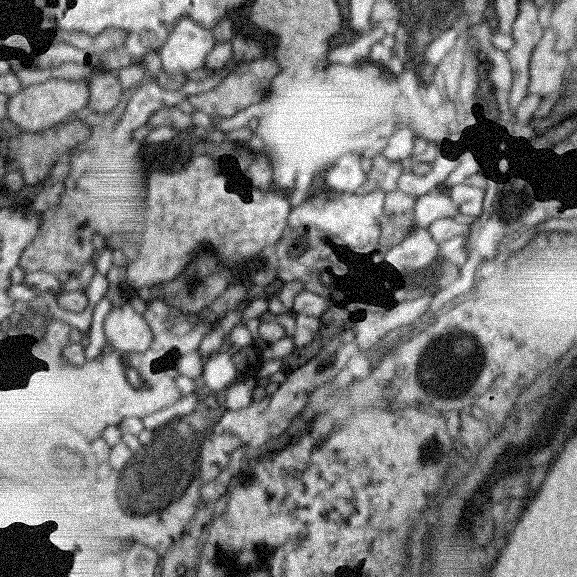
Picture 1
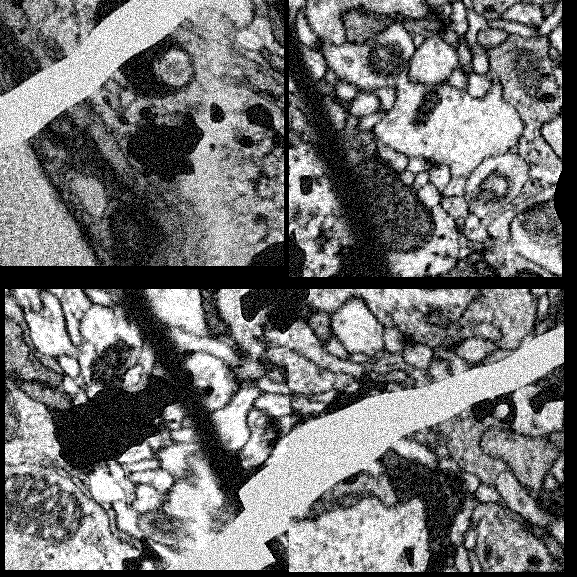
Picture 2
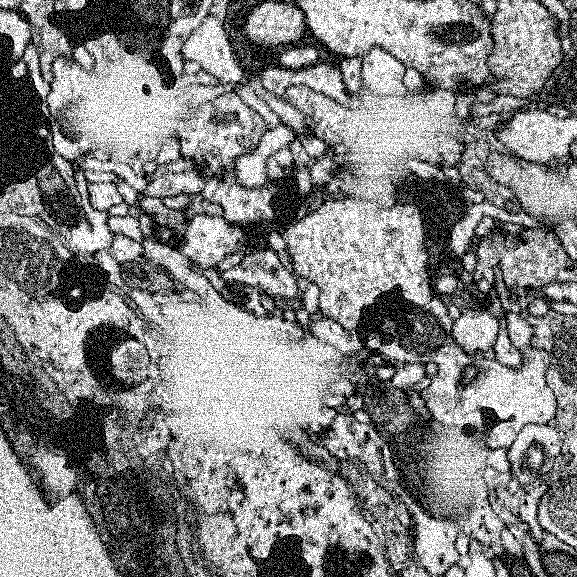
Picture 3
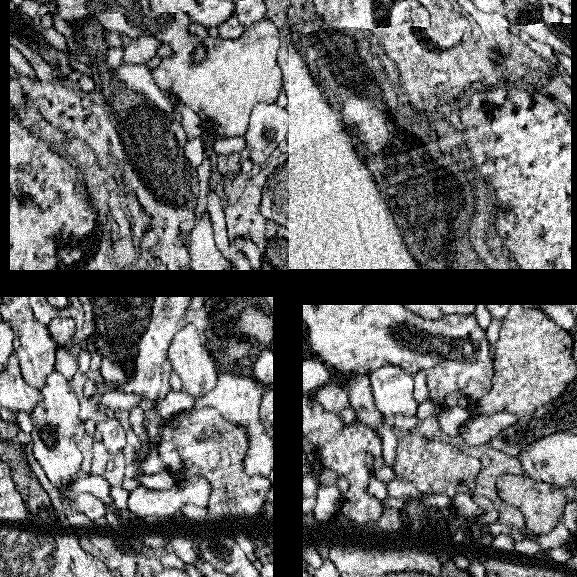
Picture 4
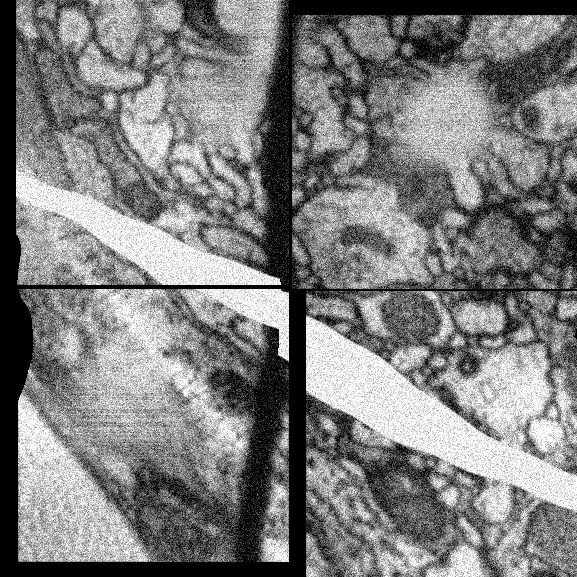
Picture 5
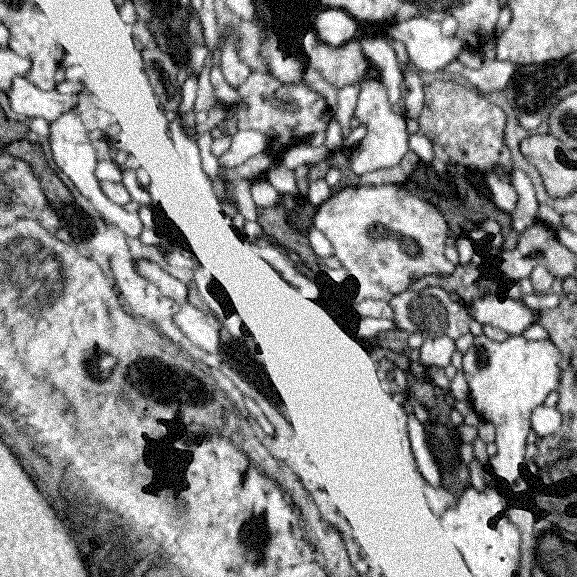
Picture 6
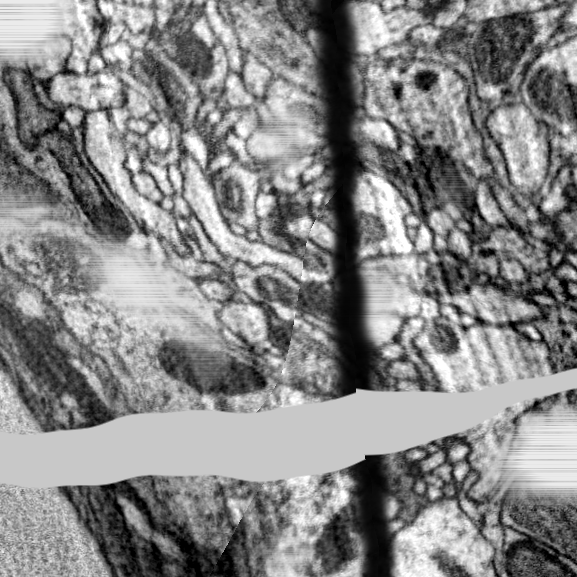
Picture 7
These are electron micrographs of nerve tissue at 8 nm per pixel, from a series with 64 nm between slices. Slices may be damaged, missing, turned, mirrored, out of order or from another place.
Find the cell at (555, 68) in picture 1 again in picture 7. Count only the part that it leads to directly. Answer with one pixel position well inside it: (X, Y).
(96, 92)

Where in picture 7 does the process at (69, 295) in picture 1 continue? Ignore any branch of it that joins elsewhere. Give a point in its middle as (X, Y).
(513, 271)

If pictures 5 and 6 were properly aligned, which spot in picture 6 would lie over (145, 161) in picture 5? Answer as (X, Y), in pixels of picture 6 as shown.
(71, 176)

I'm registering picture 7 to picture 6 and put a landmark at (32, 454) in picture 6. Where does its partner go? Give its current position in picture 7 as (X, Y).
(52, 420)

